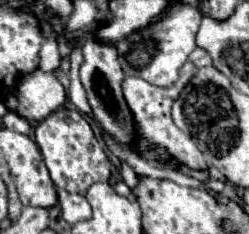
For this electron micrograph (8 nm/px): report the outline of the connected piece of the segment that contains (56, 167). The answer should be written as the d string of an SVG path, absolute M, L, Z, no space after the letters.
M59 108L57 112L49 114L43 122L37 124L35 142L41 148L45 166L57 188L67 190L71 194L87 194L87 188L91 184L109 182L113 164L103 152L103 145L97 142L89 122L77 110Z

